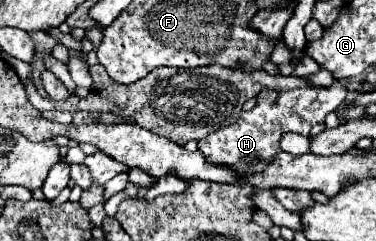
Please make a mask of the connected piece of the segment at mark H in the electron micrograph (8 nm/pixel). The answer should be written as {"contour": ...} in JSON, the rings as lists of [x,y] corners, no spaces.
{"contour":[[[335,80],[329,88],[299,88],[299,90],[261,90],[257,104],[249,112],[241,112],[237,122],[217,130],[199,140],[199,152],[215,166],[229,166],[235,176],[245,178],[259,174],[281,152],[279,140],[287,132],[309,136],[315,124],[321,124],[329,112],[335,112],[345,104],[347,88]]]}

